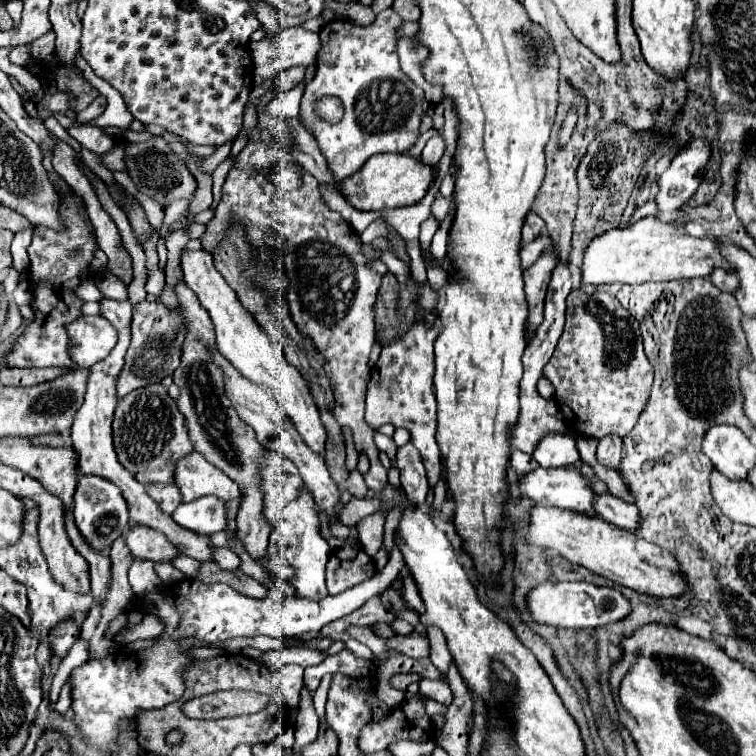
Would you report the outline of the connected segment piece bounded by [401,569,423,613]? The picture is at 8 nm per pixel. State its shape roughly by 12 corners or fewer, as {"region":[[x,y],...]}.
{"region":[[401,569],[407,601],[417,613],[423,613],[423,601],[407,569]]}

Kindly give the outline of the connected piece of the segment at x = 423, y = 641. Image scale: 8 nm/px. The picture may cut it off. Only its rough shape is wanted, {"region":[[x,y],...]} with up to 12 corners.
{"region":[[419,633],[397,637],[389,651],[413,659],[429,655],[429,641]]}

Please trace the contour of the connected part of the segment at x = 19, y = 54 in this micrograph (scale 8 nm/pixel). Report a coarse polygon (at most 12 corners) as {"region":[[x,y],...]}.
{"region":[[19,45],[9,53],[11,63],[25,65],[31,55],[29,45]]}

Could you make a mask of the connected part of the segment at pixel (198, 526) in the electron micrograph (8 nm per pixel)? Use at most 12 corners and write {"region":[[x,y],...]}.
{"region":[[217,497],[181,503],[171,519],[195,533],[225,529]]}

